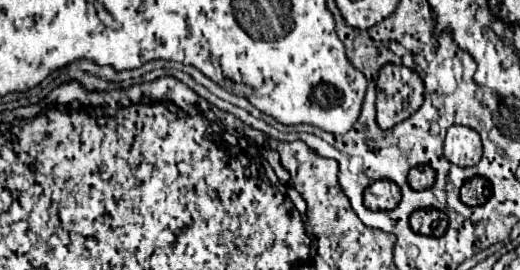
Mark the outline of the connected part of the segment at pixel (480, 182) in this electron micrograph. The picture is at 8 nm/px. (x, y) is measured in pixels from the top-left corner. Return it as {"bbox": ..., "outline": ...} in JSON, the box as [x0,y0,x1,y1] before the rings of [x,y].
{"bbox":[460,177,488,207],"outline":[[[472,177],[468,179],[462,189],[460,189],[460,199],[462,203],[470,205],[470,207],[476,207],[476,205],[482,205],[486,203],[486,187],[488,187],[488,181],[484,177]]]}

